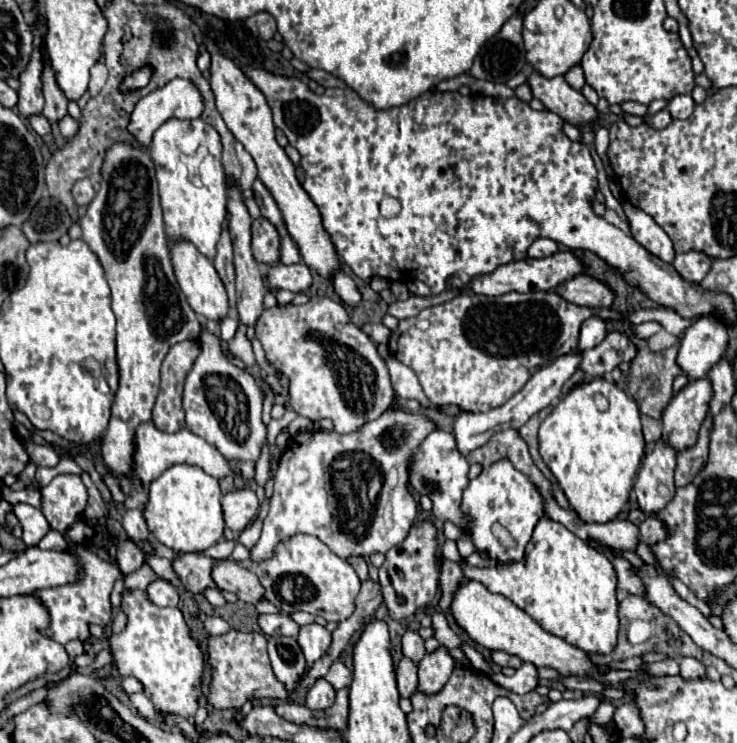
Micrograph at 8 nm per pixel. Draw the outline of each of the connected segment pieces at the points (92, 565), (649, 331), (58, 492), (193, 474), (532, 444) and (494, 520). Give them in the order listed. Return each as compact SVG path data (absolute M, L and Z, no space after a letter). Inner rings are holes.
M82 548L76 550L76 554L82 558L82 570L84 570L82 582L36 592L44 600L44 604L48 606L48 612L50 612L50 618L52 618L50 628L48 628L48 636L54 638L60 644L66 644L70 640L82 640L84 642L84 640L90 638L88 624L94 622L94 624L100 624L104 628L112 620L110 592L112 592L114 582L120 578L118 566L110 566L108 562L102 562L96 554L86 552Z
M646 322L646 324L634 326L634 332L636 332L636 336L640 336L640 338L650 338L650 336L654 336L654 334L660 332L660 330L662 330L662 326L660 326L658 322Z
M58 474L48 486L42 490L42 514L48 518L50 526L66 536L66 528L84 516L84 508L88 502L88 490L78 474Z
M176 464L150 482L148 502L142 510L150 534L174 552L202 552L216 544L224 532L218 480L200 468Z
M548 406L548 408L544 408L544 410L540 410L540 412L536 412L520 430L518 430L518 434L520 434L520 438L528 444L528 448L530 448L530 454L532 454L532 458L534 458L534 464L544 472L544 476L548 478L548 480L552 480L554 482L554 476L552 476L552 472L550 472L550 468L544 464L544 460L540 458L540 454L538 451L538 430L540 428L540 424L542 424L542 420L550 414L550 410L552 410L552 406Z
M500 460L490 468L484 468L482 474L470 482L462 498L462 512L472 516L468 532L476 544L476 550L486 552L490 558L496 558L498 562L508 562L520 560L520 556L524 556L524 548L532 538L536 520L544 516L544 500L536 486L528 480L528 476L518 472L508 460ZM496 524L500 524L510 534L514 546L508 548L500 542L500 538L494 534Z

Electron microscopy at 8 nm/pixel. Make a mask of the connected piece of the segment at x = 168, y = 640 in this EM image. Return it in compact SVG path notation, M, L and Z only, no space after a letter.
M124 590L122 612L126 612L128 624L120 634L110 636L110 648L120 676L138 678L148 688L158 712L174 712L184 718L194 716L202 696L200 684L204 674L204 654L188 634L182 612L178 608L156 608L154 604L148 604L144 590Z

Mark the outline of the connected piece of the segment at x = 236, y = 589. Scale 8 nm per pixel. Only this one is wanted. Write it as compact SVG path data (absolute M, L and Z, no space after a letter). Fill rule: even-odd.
M232 558L222 560L212 570L212 578L218 588L236 594L242 602L258 604L264 598L264 586L260 584L258 576L252 570L240 568Z

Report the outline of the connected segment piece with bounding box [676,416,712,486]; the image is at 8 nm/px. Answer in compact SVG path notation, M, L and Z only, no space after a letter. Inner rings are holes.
M708 416L698 432L698 440L692 448L678 452L678 466L676 466L676 486L686 486L694 480L708 458L708 432L712 428L712 418Z

